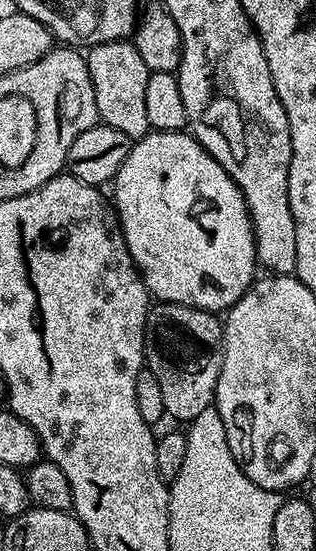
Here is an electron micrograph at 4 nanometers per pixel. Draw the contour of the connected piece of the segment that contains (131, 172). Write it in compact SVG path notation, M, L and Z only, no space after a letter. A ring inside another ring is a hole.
M150 131L146 133L134 144L133 150L129 152L123 163L123 167L119 167L116 180L116 194L113 201L117 216L121 219L121 230L125 232L125 242L131 251L134 263L141 271L145 288L158 302L170 301L180 305L190 305L196 309L206 309L209 313L220 314L222 311L228 311L253 286L259 273L259 266L257 248L253 238L253 220L249 218L249 208L245 202L245 196L239 191L239 187L231 179L231 175L227 175L227 171L223 171L223 167L219 167L217 160L193 138L192 133L188 131L175 133Z

